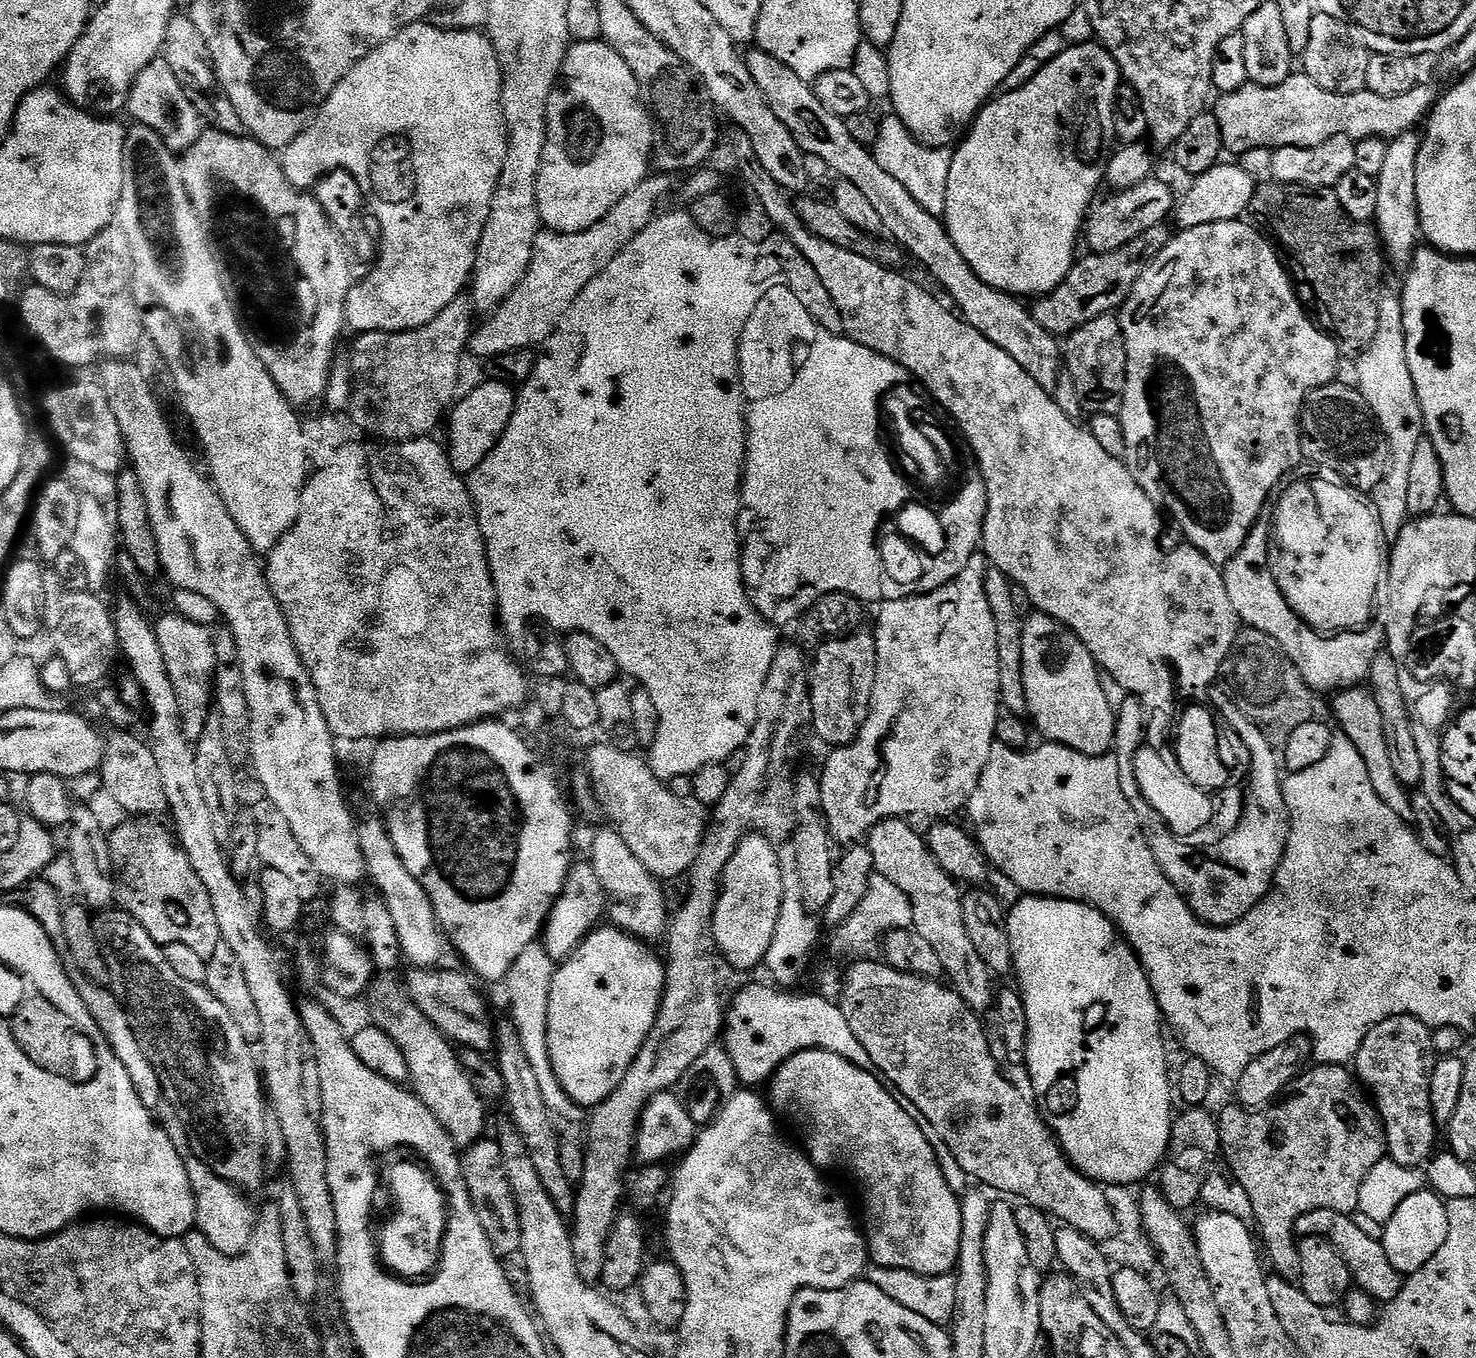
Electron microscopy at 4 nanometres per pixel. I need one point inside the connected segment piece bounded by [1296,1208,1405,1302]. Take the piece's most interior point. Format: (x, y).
(1371, 1268)

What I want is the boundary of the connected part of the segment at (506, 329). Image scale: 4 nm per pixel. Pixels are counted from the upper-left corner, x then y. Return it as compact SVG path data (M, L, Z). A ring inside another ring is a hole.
M652 174L642 181L626 198L619 200L594 226L584 232L566 234L542 230L534 238L534 250L530 266L518 282L518 286L505 298L503 304L487 317L484 325L472 333L470 352L483 358L501 356L514 350L539 349L560 325L560 319L570 310L570 306L586 290L586 286L628 243L643 230L657 215L660 203L668 192L669 177Z

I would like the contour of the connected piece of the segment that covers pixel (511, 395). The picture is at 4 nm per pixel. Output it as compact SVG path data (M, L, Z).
M485 379L483 383L478 385L473 392L466 393L467 391L465 391L455 401L446 420L446 428L448 424L448 440L446 439L448 460L452 464L452 469L461 474L475 472L477 466L491 454L492 447L500 441L500 436L506 430L516 409L518 392L513 385L489 379Z

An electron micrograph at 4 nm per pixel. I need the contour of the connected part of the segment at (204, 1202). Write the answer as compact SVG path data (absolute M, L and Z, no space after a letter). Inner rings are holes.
M167 1102L160 1105L158 1123L166 1130L170 1142L174 1142L178 1154L184 1157L184 1165L190 1174L190 1186L196 1195L196 1228L202 1234L206 1234L206 1238L210 1238L210 1242L218 1251L225 1252L228 1256L242 1254L246 1246L250 1246L254 1227L254 1212L252 1216L252 1208L244 1197L247 1195L236 1185L216 1175L199 1155L190 1156L191 1152L194 1152L193 1145L190 1143L190 1133L184 1127L182 1118L178 1118L174 1106L170 1106Z

